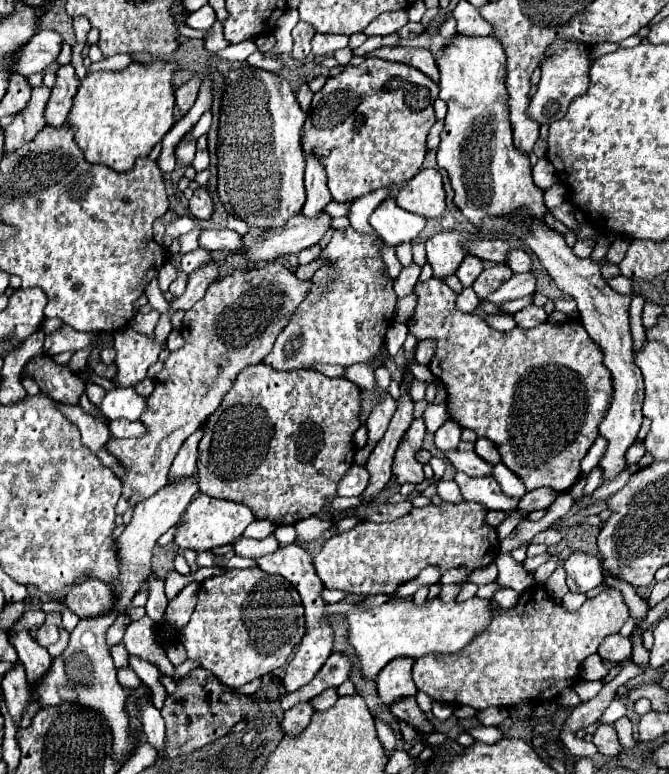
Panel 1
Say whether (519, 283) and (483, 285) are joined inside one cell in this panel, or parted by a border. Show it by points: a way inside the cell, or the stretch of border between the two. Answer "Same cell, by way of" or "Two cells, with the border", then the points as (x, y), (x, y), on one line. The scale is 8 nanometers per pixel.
Two cells, with the border (480, 300), (486, 299), (487, 295), (493, 294), (494, 292), (496, 292), (496, 290), (499, 290), (512, 277), (513, 273)

